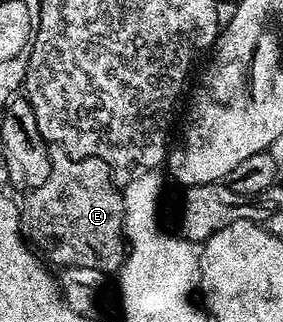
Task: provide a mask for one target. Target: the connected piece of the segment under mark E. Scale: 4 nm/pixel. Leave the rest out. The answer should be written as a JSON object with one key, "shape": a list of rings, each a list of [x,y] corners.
{"shape":[[[50,147],[49,157],[51,158],[51,174],[47,174],[47,182],[43,182],[43,186],[32,189],[26,195],[29,197],[25,201],[22,199],[19,204],[21,209],[21,231],[27,237],[28,243],[36,246],[39,249],[40,255],[46,261],[54,260],[55,263],[61,264],[60,267],[62,269],[90,268],[91,270],[99,270],[106,274],[112,274],[112,272],[113,274],[120,273],[121,265],[125,263],[127,255],[127,241],[125,239],[125,197],[117,181],[114,180],[113,174],[107,166],[107,162],[103,162],[102,160],[77,160],[73,156],[67,155],[62,148],[54,147]]]}

